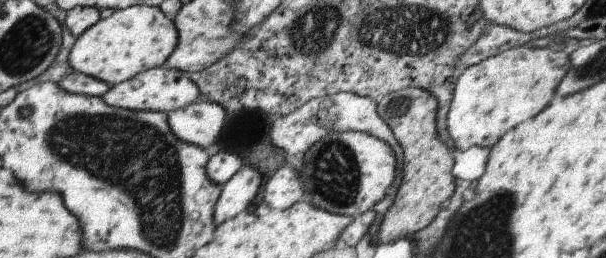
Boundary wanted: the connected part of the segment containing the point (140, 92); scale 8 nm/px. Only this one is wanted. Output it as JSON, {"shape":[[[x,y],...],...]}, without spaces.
{"shape":[[[165,66],[148,69],[134,78],[111,86],[109,91],[102,97],[103,103],[111,107],[121,107],[123,109],[135,111],[154,111],[171,113],[176,109],[189,107],[201,99],[201,91],[197,84],[183,75],[179,70],[173,70]]]}

